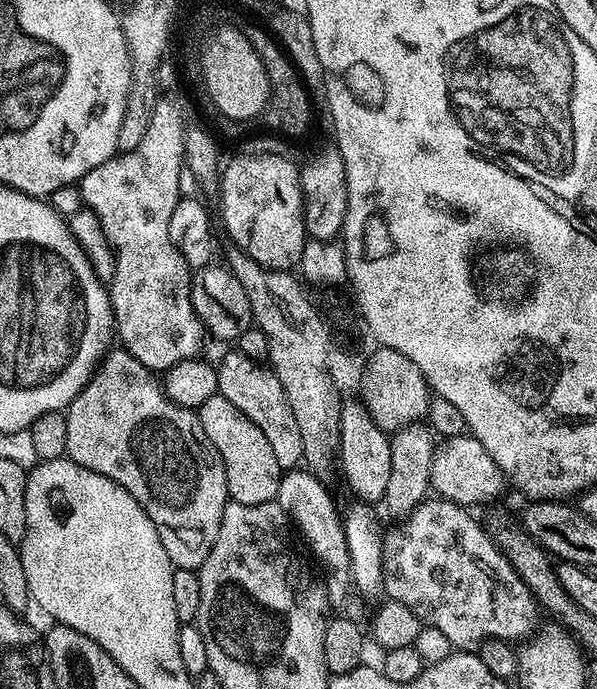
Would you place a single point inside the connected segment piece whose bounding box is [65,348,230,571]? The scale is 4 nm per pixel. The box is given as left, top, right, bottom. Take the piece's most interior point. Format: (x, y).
(123, 425)

